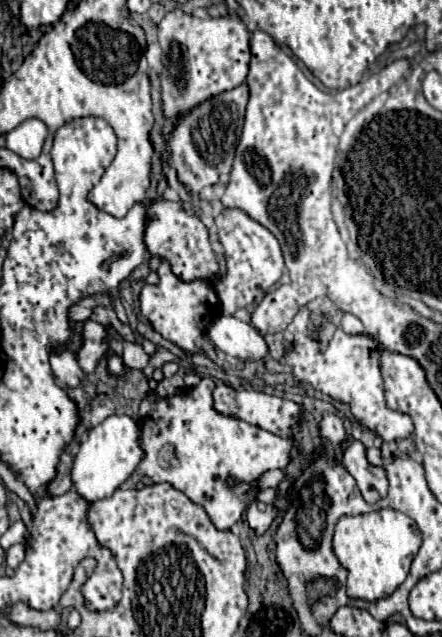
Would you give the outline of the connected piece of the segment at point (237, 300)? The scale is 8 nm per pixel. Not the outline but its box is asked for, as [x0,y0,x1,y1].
[215,210,283,316]

